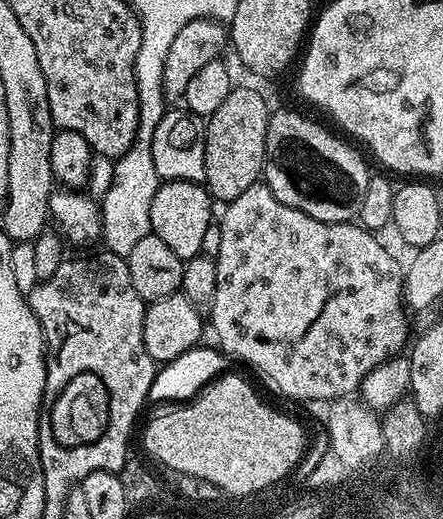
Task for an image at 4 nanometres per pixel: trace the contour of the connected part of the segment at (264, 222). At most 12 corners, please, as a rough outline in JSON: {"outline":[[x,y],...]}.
{"outline":[[248,185],[208,316],[290,399],[407,346],[403,264]]}

